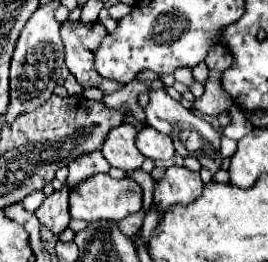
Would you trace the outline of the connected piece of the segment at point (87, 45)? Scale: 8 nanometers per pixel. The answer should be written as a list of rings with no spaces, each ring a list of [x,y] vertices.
[[[66,21],[60,33],[64,41],[66,67],[82,85],[82,89],[96,87],[104,93],[118,91],[118,83],[110,83],[110,79],[98,79],[98,73],[94,71],[94,51],[106,35],[104,25],[100,25],[98,21],[88,25],[82,25],[78,21]]]

